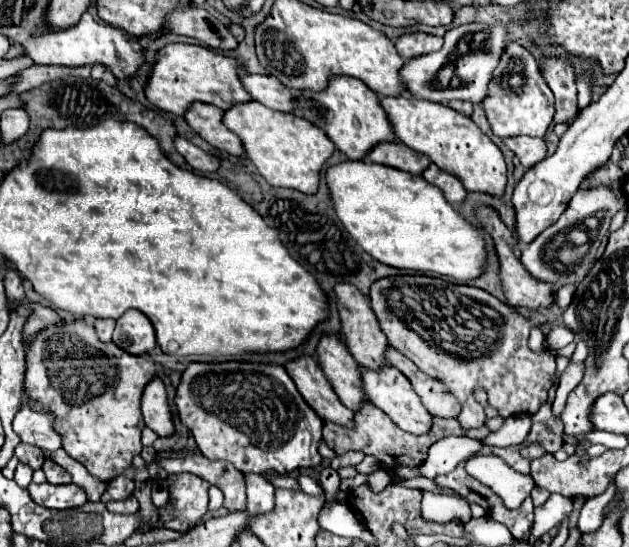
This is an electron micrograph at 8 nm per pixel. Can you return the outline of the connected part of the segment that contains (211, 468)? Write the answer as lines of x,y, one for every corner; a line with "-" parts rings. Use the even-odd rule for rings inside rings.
186,456
186,458
160,458
158,464
168,470
168,474
190,472
210,484
218,486
224,492
224,506
234,512
246,506
244,502
244,474
236,470
226,460
208,460
204,456

